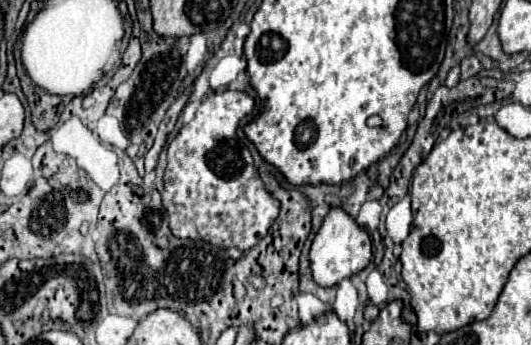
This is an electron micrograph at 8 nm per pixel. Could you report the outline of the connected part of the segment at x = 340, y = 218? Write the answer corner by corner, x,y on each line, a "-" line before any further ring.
333,208
325,216
325,220
323,220
323,224
319,228
319,234
315,236
315,240
311,244
311,250
309,250
311,276
319,286
331,288
331,286
339,284
341,280
351,278
357,272
361,272
369,264
371,256
373,254
371,254
371,238
369,238
369,234
363,228
359,228
359,224
355,222
355,218
351,214
347,214
341,208

